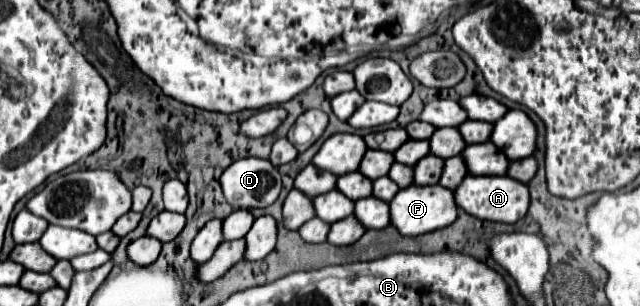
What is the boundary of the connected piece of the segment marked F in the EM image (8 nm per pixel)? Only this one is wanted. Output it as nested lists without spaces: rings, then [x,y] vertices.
[[[439,184],[407,186],[395,194],[393,202],[389,202],[389,208],[391,208],[391,224],[405,236],[419,236],[425,232],[445,228],[445,226],[453,224],[457,218],[457,204],[453,200],[453,190],[443,188]]]

